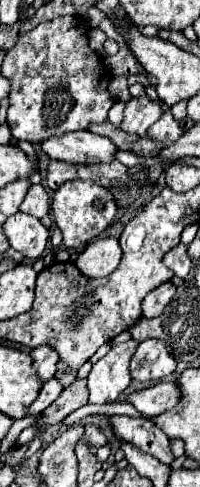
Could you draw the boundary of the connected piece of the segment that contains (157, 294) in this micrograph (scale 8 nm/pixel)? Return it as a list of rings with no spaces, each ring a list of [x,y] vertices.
[[[165,283],[165,285],[159,285],[157,289],[153,289],[145,299],[143,299],[143,317],[151,319],[151,317],[157,317],[163,313],[163,309],[171,303],[173,295],[175,295],[175,285],[173,283]]]

